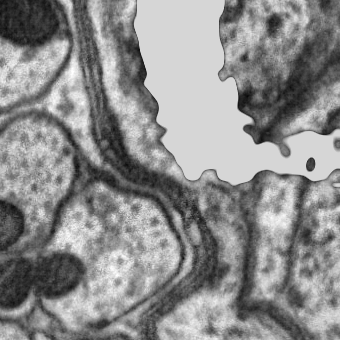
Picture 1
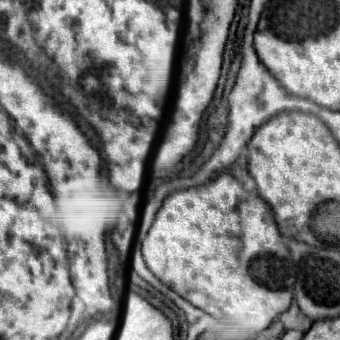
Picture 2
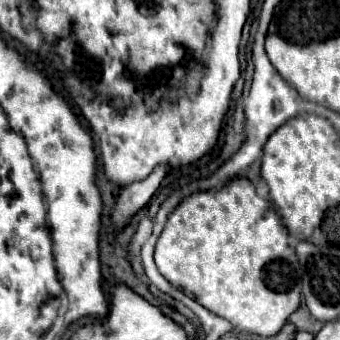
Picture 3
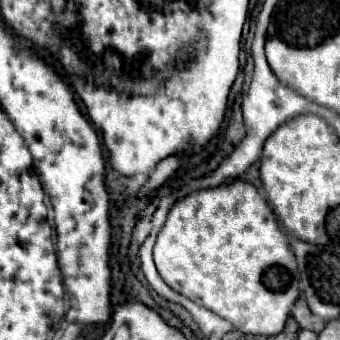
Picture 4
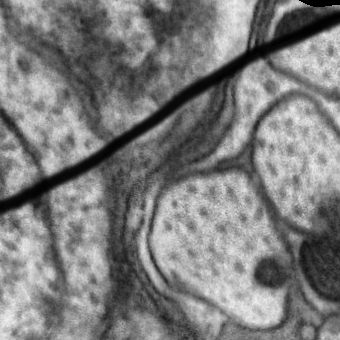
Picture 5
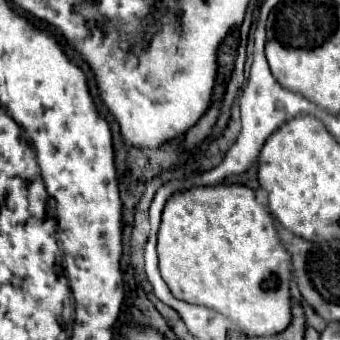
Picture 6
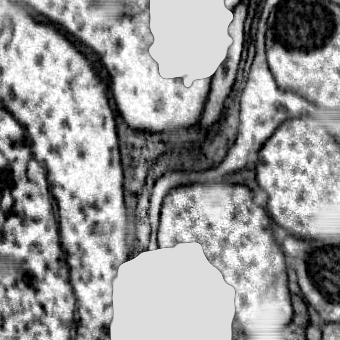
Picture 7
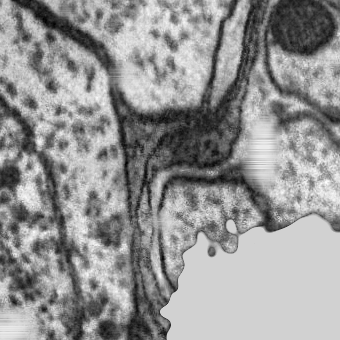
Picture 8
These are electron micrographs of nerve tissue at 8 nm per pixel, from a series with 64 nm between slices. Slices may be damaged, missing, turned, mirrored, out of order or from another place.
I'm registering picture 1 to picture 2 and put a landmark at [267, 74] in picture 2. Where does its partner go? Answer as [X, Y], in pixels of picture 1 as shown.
[59, 77]

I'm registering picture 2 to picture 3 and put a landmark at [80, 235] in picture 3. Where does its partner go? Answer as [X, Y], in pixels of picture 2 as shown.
[96, 239]

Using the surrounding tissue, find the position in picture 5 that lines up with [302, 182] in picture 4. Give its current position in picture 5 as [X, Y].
[295, 166]

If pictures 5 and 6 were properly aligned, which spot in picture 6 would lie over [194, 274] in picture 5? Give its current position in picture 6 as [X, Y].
[198, 283]

